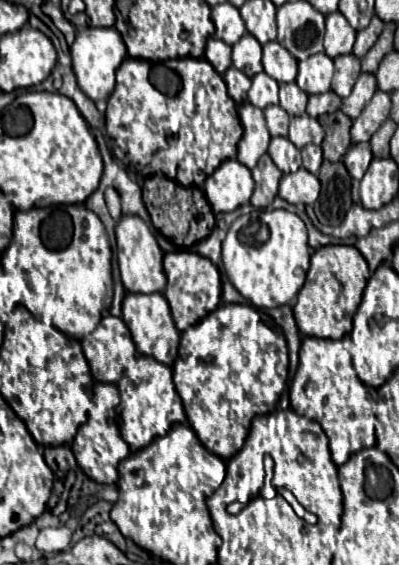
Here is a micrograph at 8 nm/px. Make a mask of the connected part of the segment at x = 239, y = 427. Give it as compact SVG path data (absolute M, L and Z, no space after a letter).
M227 303L181 333L173 381L199 441L221 459L231 459L243 447L251 419L275 411L287 383L287 369L287 343L279 343L259 311L251 305Z

